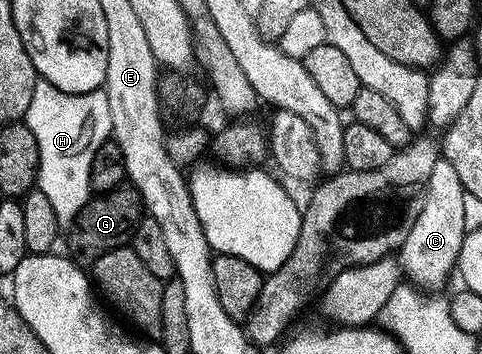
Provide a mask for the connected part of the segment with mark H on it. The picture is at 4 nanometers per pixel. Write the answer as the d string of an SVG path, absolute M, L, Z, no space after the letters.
M40 79L34 87L34 99L30 99L26 124L30 127L30 131L34 131L34 139L38 143L40 160L40 169L36 172L38 188L42 191L42 195L46 195L46 199L50 199L60 226L71 226L73 219L80 214L82 207L94 193L90 183L90 163L94 163L94 151L98 151L98 147L102 147L102 143L112 136L108 97L103 88L89 93L67 93Z

